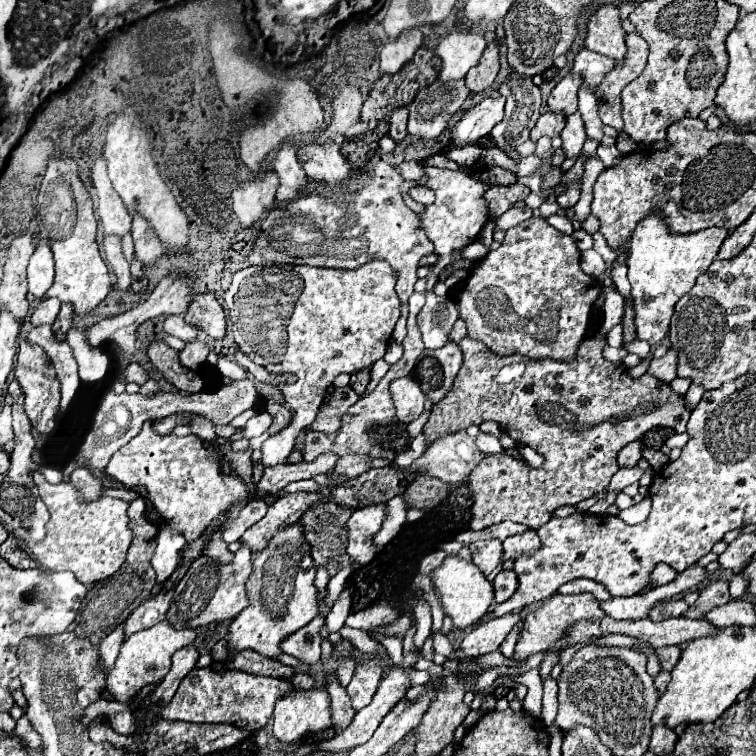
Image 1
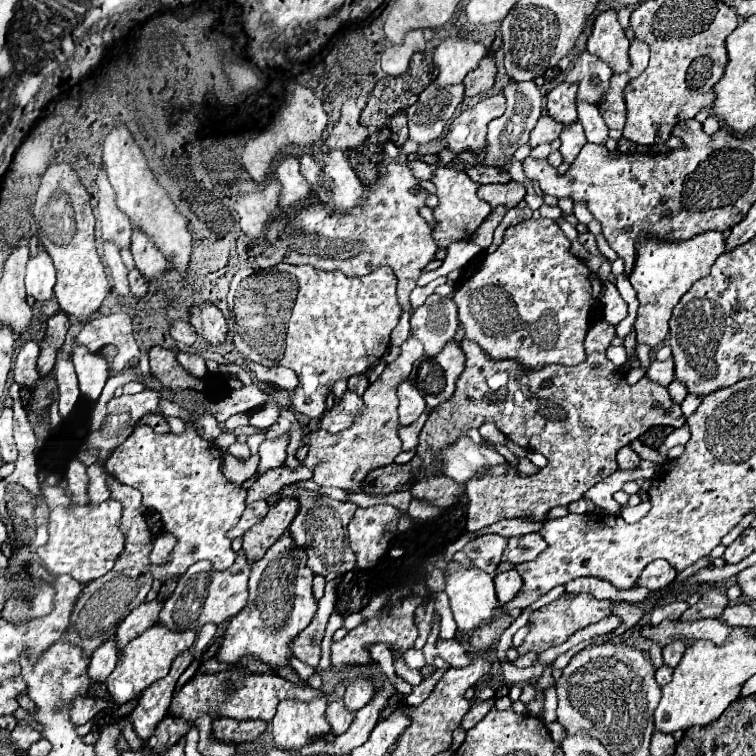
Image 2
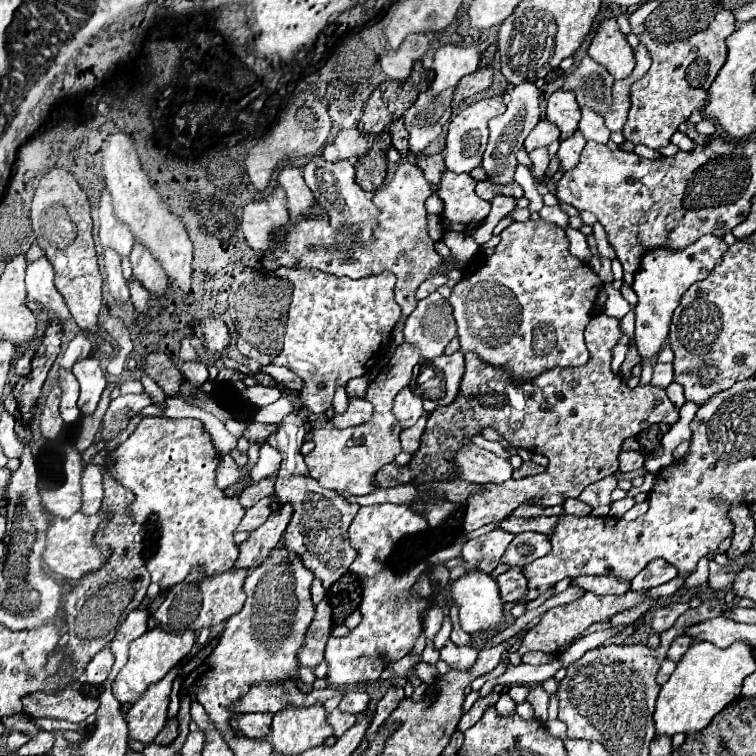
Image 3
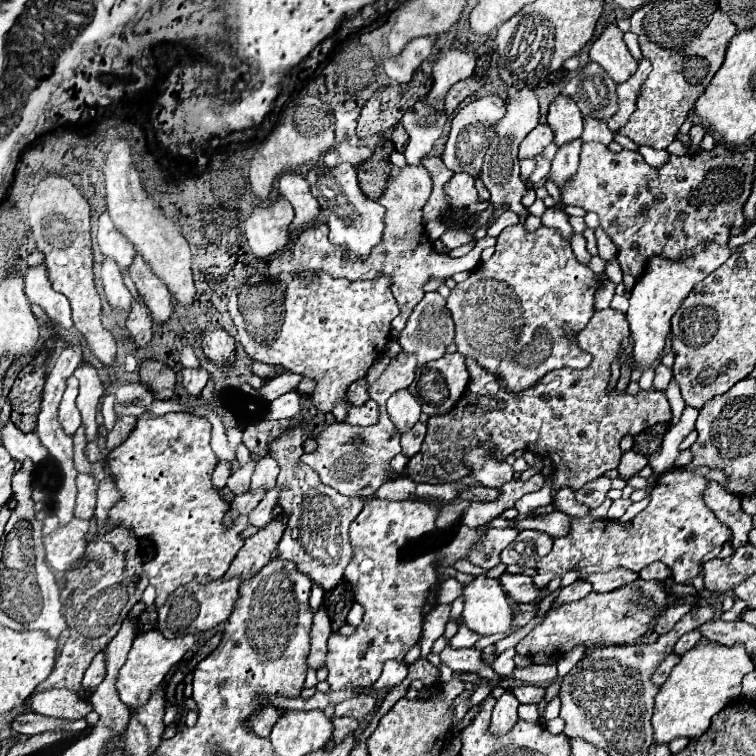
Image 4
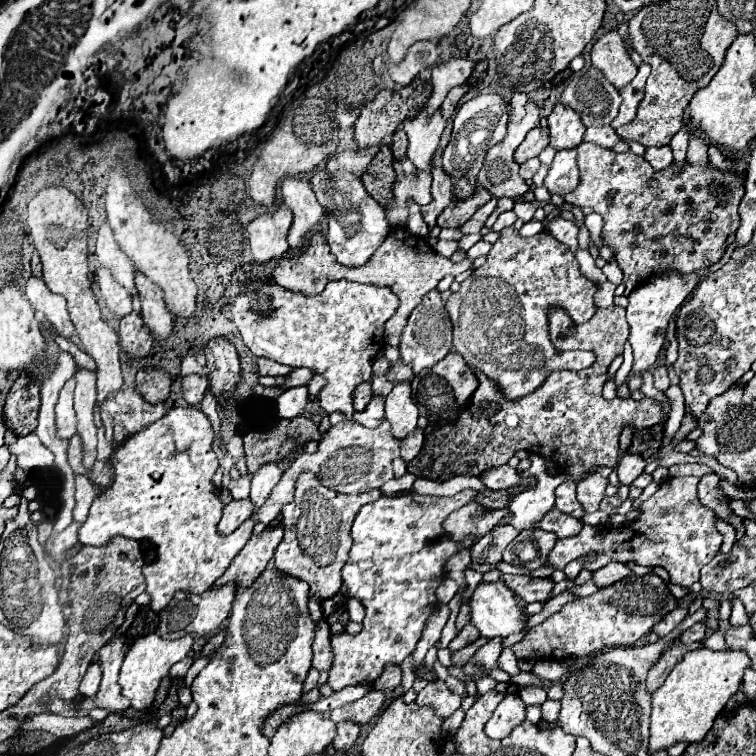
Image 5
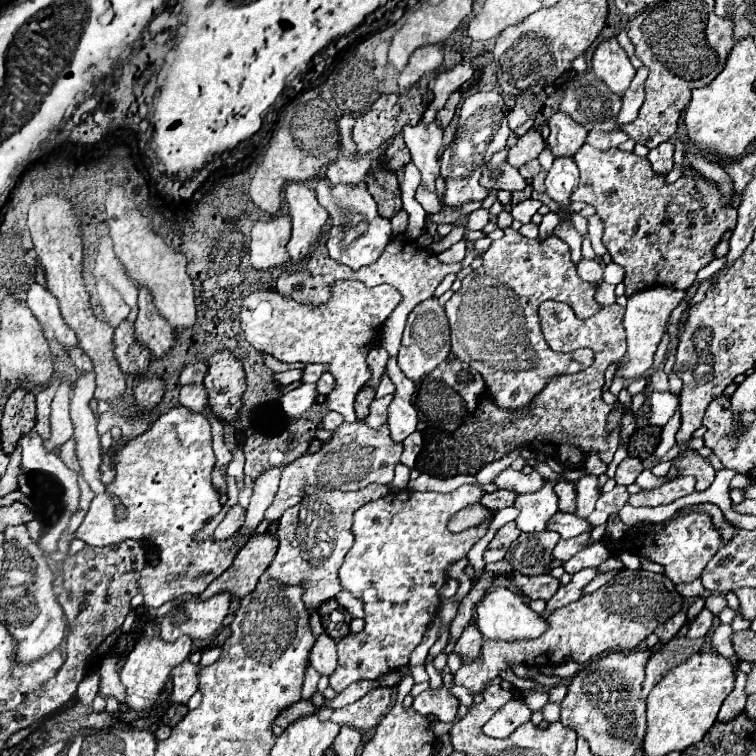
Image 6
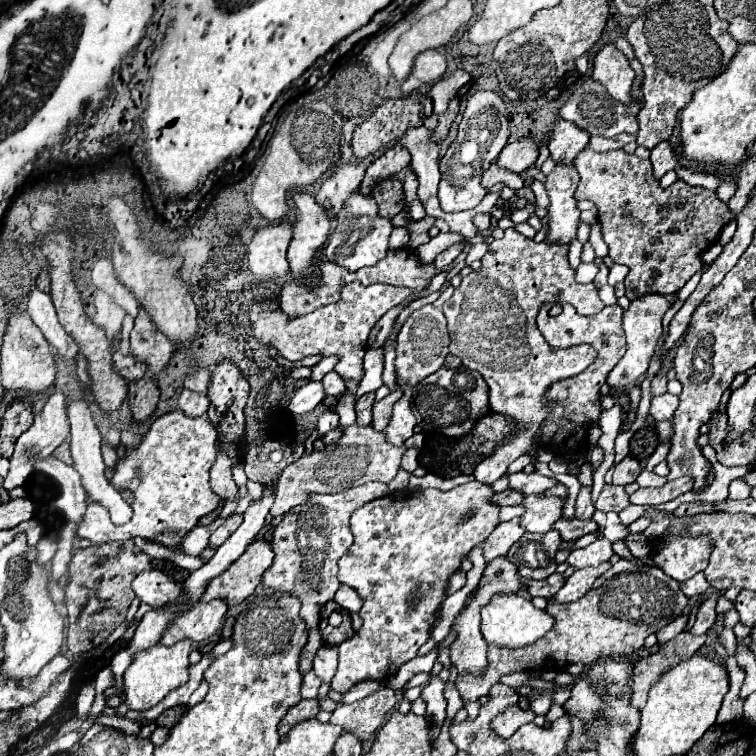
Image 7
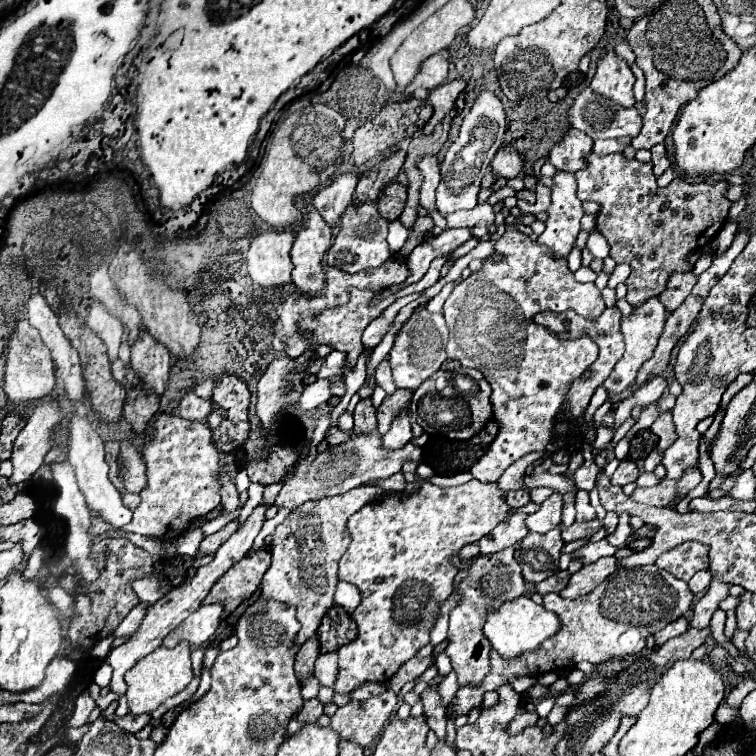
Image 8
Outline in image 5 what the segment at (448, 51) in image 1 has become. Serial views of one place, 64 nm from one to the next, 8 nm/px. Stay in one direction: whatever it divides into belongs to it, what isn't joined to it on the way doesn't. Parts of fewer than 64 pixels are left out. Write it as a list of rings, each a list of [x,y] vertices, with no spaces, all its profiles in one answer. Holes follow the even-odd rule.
[[[452,58],[446,64],[434,66],[432,68],[432,96],[426,104],[428,114],[436,112],[440,108],[440,104],[444,102],[446,94],[454,86],[462,86],[470,78],[472,70],[474,70],[474,64],[466,58]]]

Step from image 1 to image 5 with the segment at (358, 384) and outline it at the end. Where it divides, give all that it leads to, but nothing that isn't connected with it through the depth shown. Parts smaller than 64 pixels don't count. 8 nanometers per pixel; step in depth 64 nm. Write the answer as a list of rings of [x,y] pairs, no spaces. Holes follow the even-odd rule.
[[[362,382],[358,388],[356,388],[356,392],[354,392],[354,410],[356,412],[362,412],[366,406],[368,406],[368,402],[370,402],[370,398],[372,398],[374,394],[372,394],[372,384],[370,382]]]

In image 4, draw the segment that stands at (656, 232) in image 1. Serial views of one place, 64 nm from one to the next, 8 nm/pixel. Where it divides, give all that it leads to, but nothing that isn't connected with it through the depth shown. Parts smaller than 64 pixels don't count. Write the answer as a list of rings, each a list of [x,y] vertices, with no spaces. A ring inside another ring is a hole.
[[[704,244],[692,250],[686,258],[680,262],[672,262],[666,258],[654,258],[648,260],[648,268],[644,276],[636,282],[632,296],[630,296],[630,308],[626,312],[626,318],[630,322],[630,332],[634,340],[634,362],[638,368],[650,368],[656,358],[660,356],[664,344],[666,344],[666,334],[670,332],[670,318],[674,312],[680,308],[688,292],[702,282],[712,270],[722,266],[730,256],[730,250],[726,246],[716,246],[716,244]]]

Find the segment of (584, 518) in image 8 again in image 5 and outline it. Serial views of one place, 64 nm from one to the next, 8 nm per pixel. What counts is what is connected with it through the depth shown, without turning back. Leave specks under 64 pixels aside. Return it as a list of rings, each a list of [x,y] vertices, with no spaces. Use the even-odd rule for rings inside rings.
[[[590,474],[578,482],[578,502],[582,504],[586,514],[598,510],[606,486],[608,486],[608,478],[602,478],[600,474]]]

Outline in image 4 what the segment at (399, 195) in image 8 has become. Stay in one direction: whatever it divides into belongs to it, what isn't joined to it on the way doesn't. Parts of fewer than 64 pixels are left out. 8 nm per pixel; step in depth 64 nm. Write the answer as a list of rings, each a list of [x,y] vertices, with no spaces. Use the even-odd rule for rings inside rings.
[[[384,146],[379,147],[377,151],[374,150],[375,153],[373,157],[366,160],[366,162],[362,162],[362,164],[358,166],[358,180],[360,180],[360,188],[364,190],[364,194],[366,194],[370,200],[380,200],[380,196],[382,196],[382,192],[384,192],[386,184],[388,184],[391,171],[391,162],[388,155],[391,148],[387,148],[384,155],[380,153],[380,148],[384,148]]]

